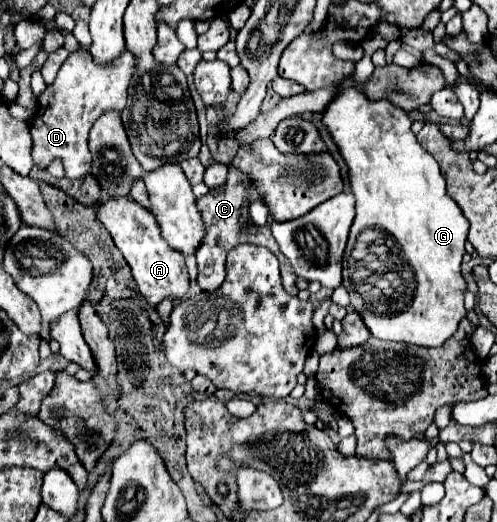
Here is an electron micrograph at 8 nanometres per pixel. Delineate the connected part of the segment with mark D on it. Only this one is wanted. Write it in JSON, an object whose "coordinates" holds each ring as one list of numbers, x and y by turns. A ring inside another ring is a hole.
{"coordinates":[[81,48,71,52,63,62,53,84,37,98,37,114,31,122,33,136,33,162,47,168,53,158,61,158,67,178,81,178,91,170,91,154,87,148,87,138,93,122,105,110,123,110,127,102,129,80,137,68,137,58,125,50,117,60,109,64,97,64,91,52]]}

